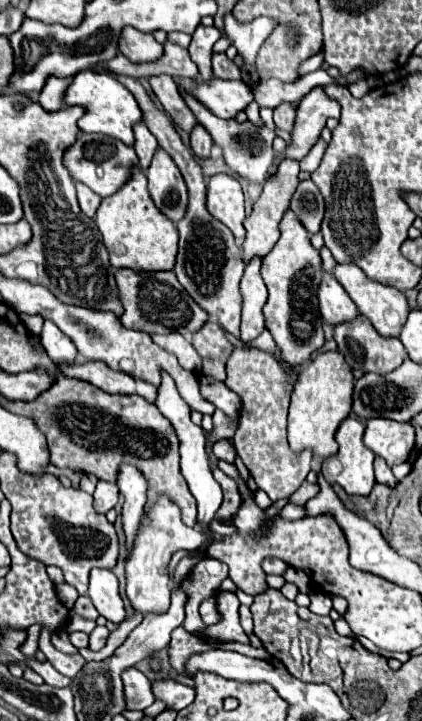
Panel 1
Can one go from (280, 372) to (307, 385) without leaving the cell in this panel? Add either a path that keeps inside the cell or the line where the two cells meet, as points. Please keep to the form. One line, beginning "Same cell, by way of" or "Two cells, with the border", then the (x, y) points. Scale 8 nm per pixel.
Two cells, with the border (311, 359), (309, 363), (305, 363), (299, 369), (299, 378), (294, 391), (291, 393), (287, 417), (287, 436)

